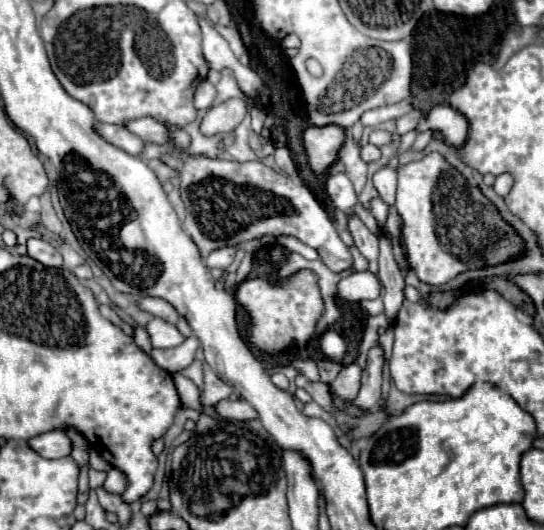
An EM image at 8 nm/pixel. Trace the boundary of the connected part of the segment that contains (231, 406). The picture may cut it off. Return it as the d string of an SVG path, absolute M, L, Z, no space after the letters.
M225 399L215 409L223 419L229 419L229 421L249 421L257 417L257 411L243 399L237 399L237 401Z

